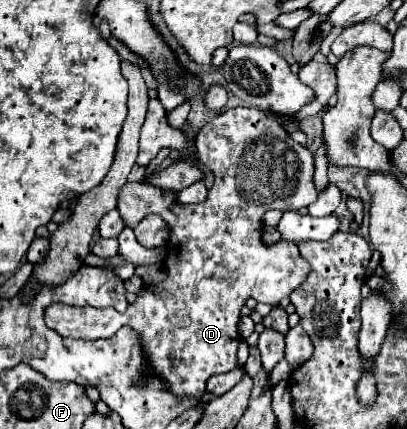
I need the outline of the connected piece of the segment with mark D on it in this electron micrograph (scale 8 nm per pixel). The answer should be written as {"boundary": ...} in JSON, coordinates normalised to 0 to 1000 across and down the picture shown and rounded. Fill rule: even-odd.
{"boundary":[[[582,249],[582,254],[558,254],[548,259],[538,273],[518,277],[504,296],[489,301],[484,319],[479,319],[479,343],[484,343],[484,361],[489,361],[489,375],[518,394],[528,422],[523,422],[523,436],[514,441],[514,459],[499,478],[435,478],[435,459],[430,455],[405,455],[391,436],[376,436],[366,427],[307,427],[307,436],[297,441],[287,466],[287,490],[302,506],[302,515],[312,529],[329,534],[351,506],[366,501],[366,497],[386,497],[405,510],[415,510],[415,534],[420,534],[420,552],[415,552],[415,571],[410,571],[410,594],[400,604],[400,627],[410,632],[410,650],[391,664],[366,664],[366,669],[351,669],[342,683],[337,683],[337,697],[332,706],[322,706],[307,725],[307,753],[342,772],[342,800],[346,800],[346,814],[356,823],[356,837],[366,846],[366,869],[376,879],[391,879],[396,888],[405,888],[410,907],[430,921],[430,925],[499,925],[504,921],[504,893],[514,879],[523,874],[538,874],[538,869],[558,869],[568,860],[582,855],[582,809],[592,800],[592,786],[582,781],[582,753],[587,753],[587,730],[592,730],[592,716],[602,711],[602,702],[612,695],[627,697],[634,706],[649,706],[666,713],[686,711],[686,702],[695,692],[705,692],[720,674],[730,674],[730,664],[740,664],[749,655],[749,646],[759,646],[759,613],[740,599],[730,571],[720,571],[710,562],[710,585],[700,585],[700,562],[681,562],[671,571],[651,571],[641,562],[641,543],[636,543],[636,524],[641,524],[641,510],[646,501],[661,492],[661,487],[700,487],[700,492],[730,492],[740,483],[754,483],[764,478],[774,464],[779,464],[779,441],[769,431],[769,361],[749,347],[749,338],[735,338],[735,333],[720,333],[705,315],[705,305],[690,296],[690,273],[681,268],[666,268],[666,263],[646,263],[636,254],[622,254],[622,249]],[[612,455],[627,455],[627,459],[646,459],[646,473],[636,469],[602,469],[602,459]]]}

